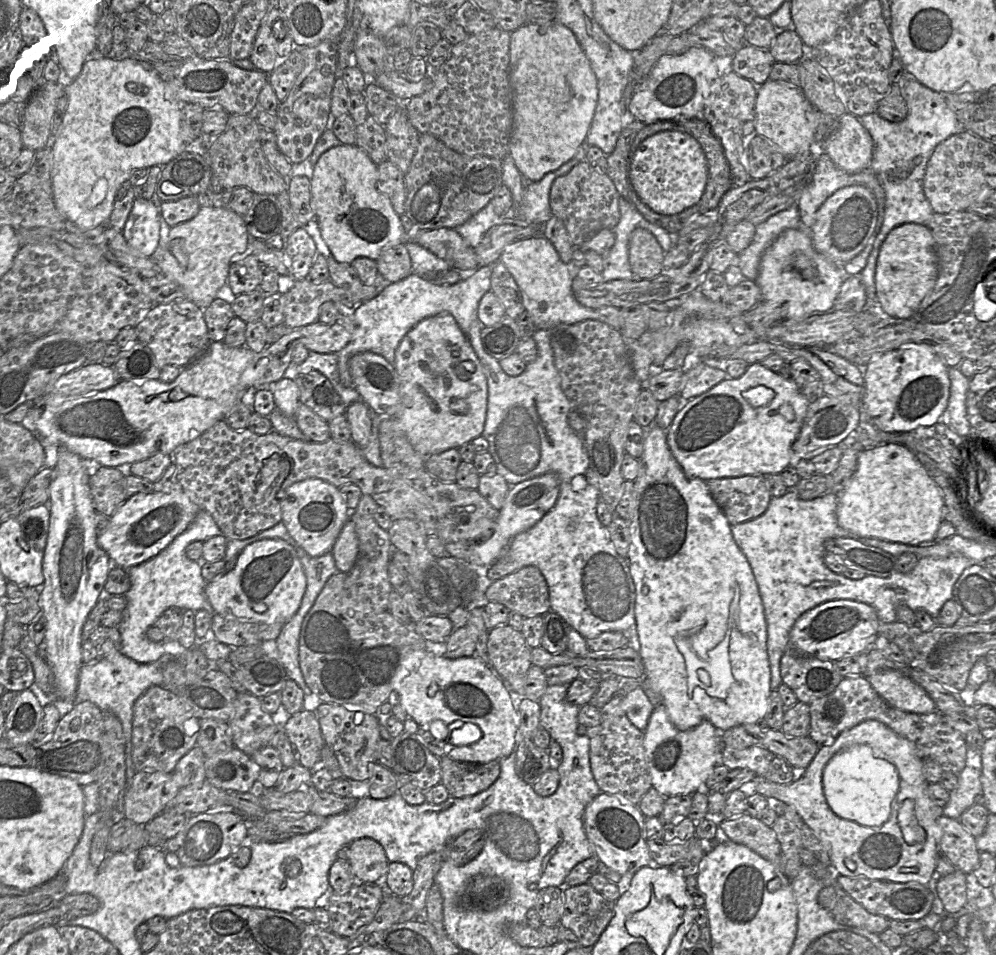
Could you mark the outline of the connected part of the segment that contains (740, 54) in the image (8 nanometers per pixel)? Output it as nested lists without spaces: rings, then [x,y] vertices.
[[[745,44],[733,56],[733,71],[760,87],[769,79],[775,60],[770,49]]]

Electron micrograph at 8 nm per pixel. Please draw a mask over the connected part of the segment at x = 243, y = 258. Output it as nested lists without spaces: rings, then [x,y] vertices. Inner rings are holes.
[[[240,254],[232,259],[227,285],[235,297],[259,289],[261,276],[258,265],[259,261],[252,254]]]

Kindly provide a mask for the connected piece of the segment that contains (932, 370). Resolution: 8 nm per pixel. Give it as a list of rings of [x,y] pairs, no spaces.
[[[902,345],[899,349],[884,353],[862,369],[864,370],[865,383],[863,409],[871,422],[881,431],[905,433],[918,427],[934,426],[947,408],[950,393],[949,368],[926,345]]]

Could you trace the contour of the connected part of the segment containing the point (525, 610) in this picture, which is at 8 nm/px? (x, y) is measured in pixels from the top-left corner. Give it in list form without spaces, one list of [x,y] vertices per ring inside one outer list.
[[[535,566],[493,581],[486,591],[488,602],[498,602],[522,617],[543,616],[550,611],[547,582]]]

